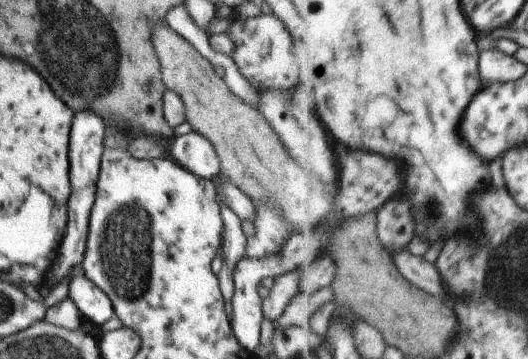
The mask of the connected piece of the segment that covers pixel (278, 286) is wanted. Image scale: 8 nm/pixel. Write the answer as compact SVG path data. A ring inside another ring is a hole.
M295 275L275 278L269 296L262 301L263 317L270 322L275 322L281 317L289 301L299 292L297 285L299 285L299 277Z

